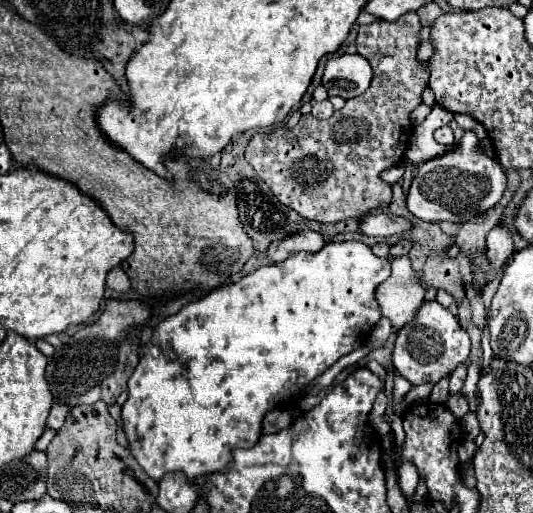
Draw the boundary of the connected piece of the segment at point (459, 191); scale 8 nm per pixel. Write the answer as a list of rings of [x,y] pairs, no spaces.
[[[465,132],[461,142],[449,154],[431,158],[419,164],[417,174],[407,192],[407,208],[413,216],[425,222],[455,222],[463,224],[493,208],[505,194],[507,176],[499,162],[487,156],[473,132]]]

